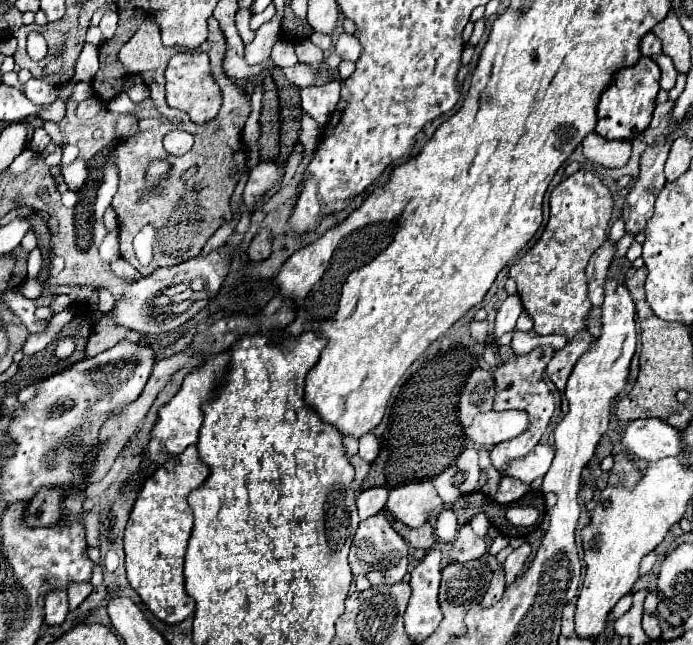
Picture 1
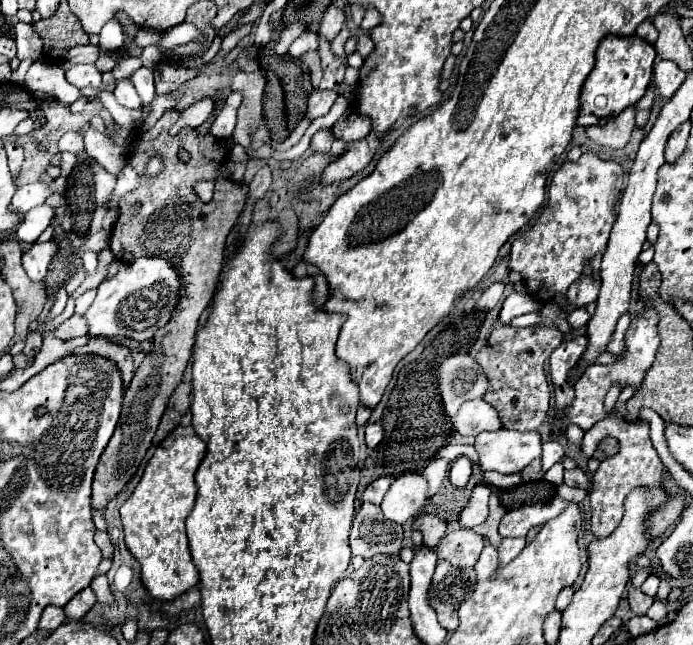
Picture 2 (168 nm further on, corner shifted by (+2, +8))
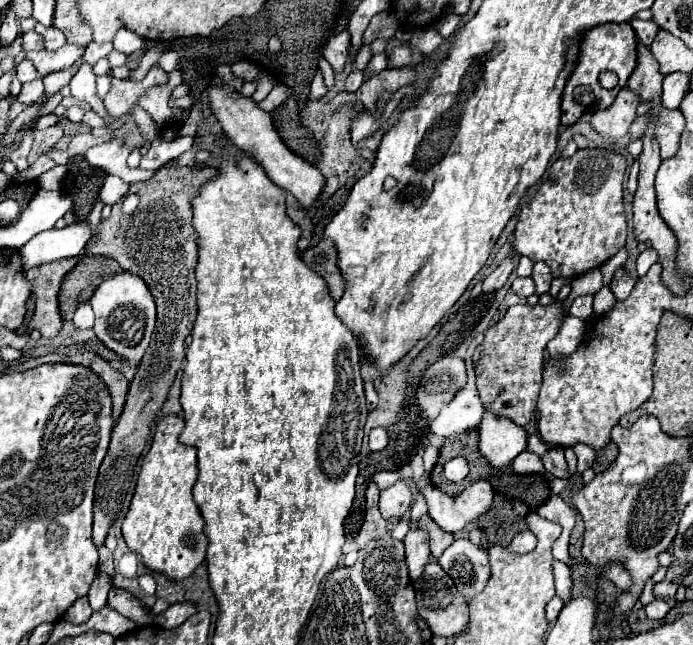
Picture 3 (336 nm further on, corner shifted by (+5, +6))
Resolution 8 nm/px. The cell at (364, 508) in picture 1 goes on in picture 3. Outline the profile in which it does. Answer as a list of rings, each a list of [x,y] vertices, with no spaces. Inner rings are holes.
[[[381,470],[381,472],[377,472],[377,474],[373,476],[373,480],[377,482],[379,490],[385,490],[385,488],[389,488],[391,484],[395,484],[395,482],[399,480],[399,472],[397,472],[397,470],[395,470],[395,472],[391,472],[391,470]]]

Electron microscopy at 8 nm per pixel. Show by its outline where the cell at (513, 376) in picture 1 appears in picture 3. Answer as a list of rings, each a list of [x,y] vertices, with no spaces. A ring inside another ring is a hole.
[[[561,302],[551,306],[517,304],[511,306],[507,314],[485,332],[485,340],[473,354],[477,388],[485,408],[497,416],[513,420],[519,426],[525,426],[531,420],[541,388],[545,346],[557,334],[563,318]]]

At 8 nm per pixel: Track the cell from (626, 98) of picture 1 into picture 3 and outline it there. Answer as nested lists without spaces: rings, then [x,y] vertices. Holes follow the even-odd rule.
[[[627,22],[601,24],[601,26],[595,26],[595,28],[581,32],[579,56],[577,56],[573,72],[567,78],[565,92],[561,98],[561,124],[563,126],[575,124],[589,110],[595,110],[595,108],[603,110],[603,108],[611,106],[617,92],[623,88],[623,84],[627,84],[627,80],[635,68],[635,60],[637,60],[637,48],[635,48],[637,42],[635,40],[637,40],[637,36]],[[601,70],[613,70],[619,76],[619,84],[613,90],[605,90],[599,86],[599,72]]]

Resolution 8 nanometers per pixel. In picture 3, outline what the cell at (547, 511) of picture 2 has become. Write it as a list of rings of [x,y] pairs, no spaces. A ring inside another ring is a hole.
[[[477,480],[457,496],[441,492],[437,486],[427,484],[423,496],[429,506],[429,516],[447,532],[459,532],[489,512],[493,502],[493,488],[487,480]]]

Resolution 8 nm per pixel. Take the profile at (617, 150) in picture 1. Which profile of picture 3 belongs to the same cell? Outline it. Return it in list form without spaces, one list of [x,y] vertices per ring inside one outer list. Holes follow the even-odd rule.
[[[625,86],[623,92],[619,92],[615,102],[611,104],[611,108],[593,114],[591,118],[593,128],[605,138],[619,138],[627,134],[629,126],[637,116],[639,102],[641,102],[639,96],[635,96],[635,92],[631,92],[631,88]]]

